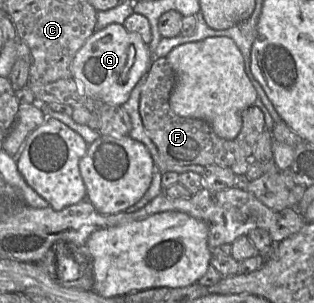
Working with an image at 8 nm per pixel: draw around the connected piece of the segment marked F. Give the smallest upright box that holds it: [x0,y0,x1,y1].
[139,58,265,167]

